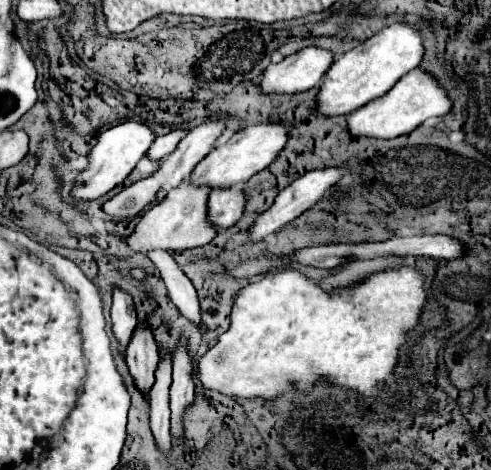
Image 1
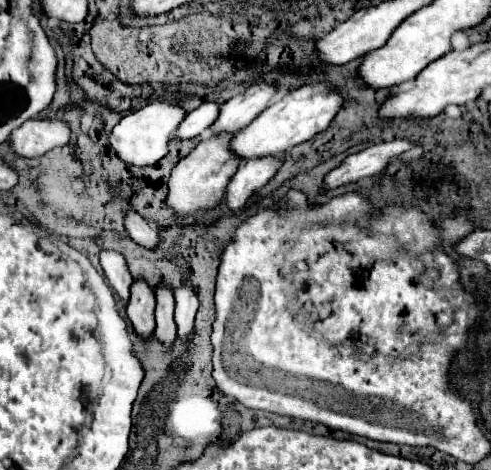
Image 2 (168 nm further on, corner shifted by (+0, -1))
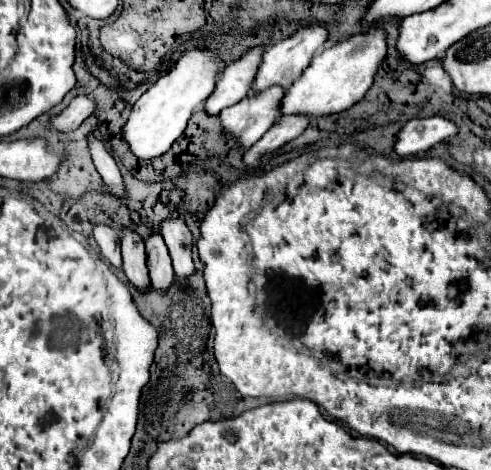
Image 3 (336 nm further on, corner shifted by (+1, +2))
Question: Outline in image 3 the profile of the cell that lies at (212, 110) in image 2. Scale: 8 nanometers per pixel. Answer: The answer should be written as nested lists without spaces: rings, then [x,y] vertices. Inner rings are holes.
[[[253,46],[247,48],[243,56],[233,60],[221,78],[215,84],[213,94],[209,96],[205,110],[207,114],[219,114],[229,104],[235,104],[237,100],[245,98],[261,64],[261,56],[265,52],[265,46]]]

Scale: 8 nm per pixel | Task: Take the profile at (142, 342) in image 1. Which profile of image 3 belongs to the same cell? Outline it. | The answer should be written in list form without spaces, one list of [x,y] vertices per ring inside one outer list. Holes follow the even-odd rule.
[[[131,228],[121,230],[121,254],[123,254],[123,272],[129,282],[135,284],[141,292],[149,288],[149,272],[145,264],[145,244],[143,238]]]

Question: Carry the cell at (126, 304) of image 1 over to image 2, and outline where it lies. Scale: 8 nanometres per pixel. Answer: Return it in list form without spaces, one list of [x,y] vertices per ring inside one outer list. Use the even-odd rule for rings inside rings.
[[[102,251],[100,253],[100,265],[104,269],[104,275],[106,275],[110,287],[116,291],[116,295],[120,297],[120,301],[124,305],[128,305],[132,277],[128,273],[124,257],[120,253],[116,253],[116,251]]]

